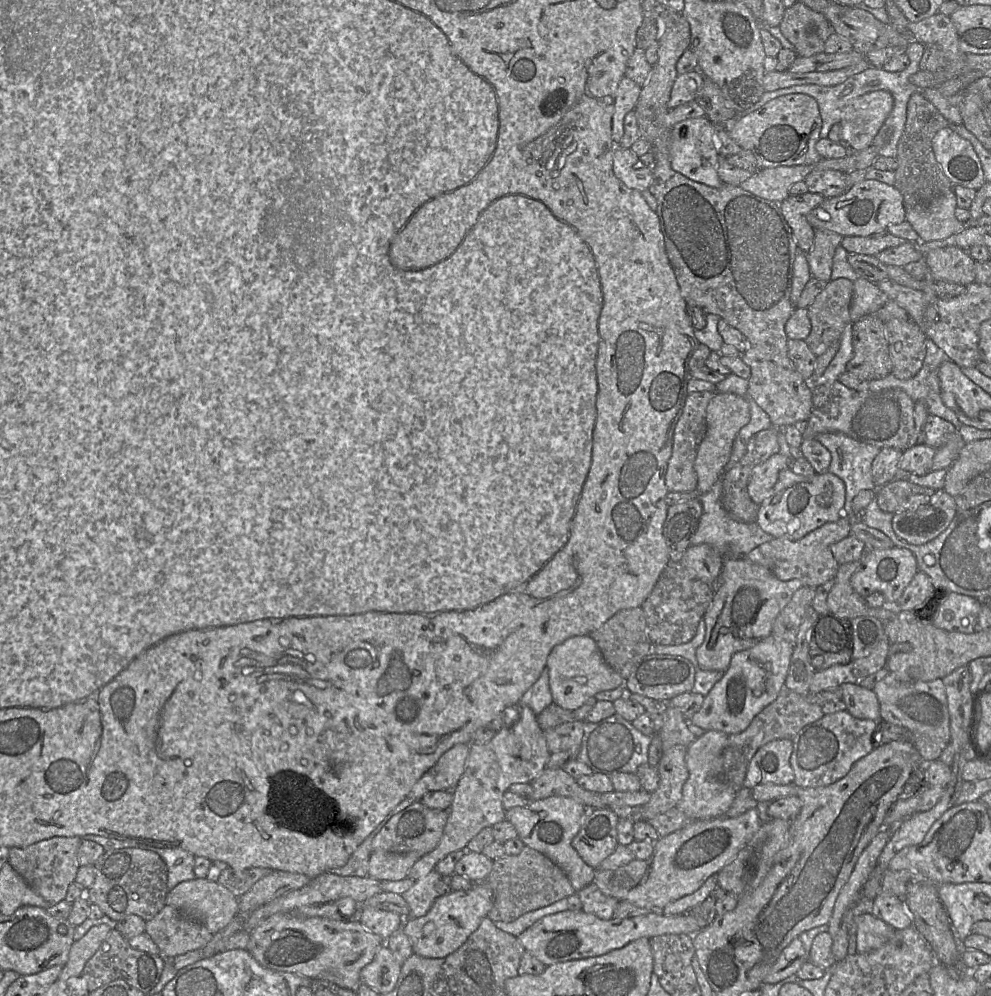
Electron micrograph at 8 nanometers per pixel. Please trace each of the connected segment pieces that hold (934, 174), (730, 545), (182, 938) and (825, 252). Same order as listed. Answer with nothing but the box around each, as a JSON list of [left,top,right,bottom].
[[894,90,953,207],[690,478,773,557],[145,904,213,958],[806,229,843,283]]

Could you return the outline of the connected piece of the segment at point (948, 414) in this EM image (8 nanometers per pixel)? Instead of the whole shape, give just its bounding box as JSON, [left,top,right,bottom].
[868,338,962,432]

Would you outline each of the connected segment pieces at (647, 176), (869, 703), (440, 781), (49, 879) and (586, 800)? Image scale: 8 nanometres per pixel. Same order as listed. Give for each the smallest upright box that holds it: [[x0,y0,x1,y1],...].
[[613,145,653,192],[840,683,882,721],[406,743,469,802],[8,836,81,905],[531,768,604,809]]

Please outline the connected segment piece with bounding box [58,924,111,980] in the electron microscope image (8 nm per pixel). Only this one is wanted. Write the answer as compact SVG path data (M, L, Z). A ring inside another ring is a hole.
M106 924L96 925L91 927L81 939L74 941L58 979L67 980L70 977L81 976L85 964L102 945L110 930L111 928Z

